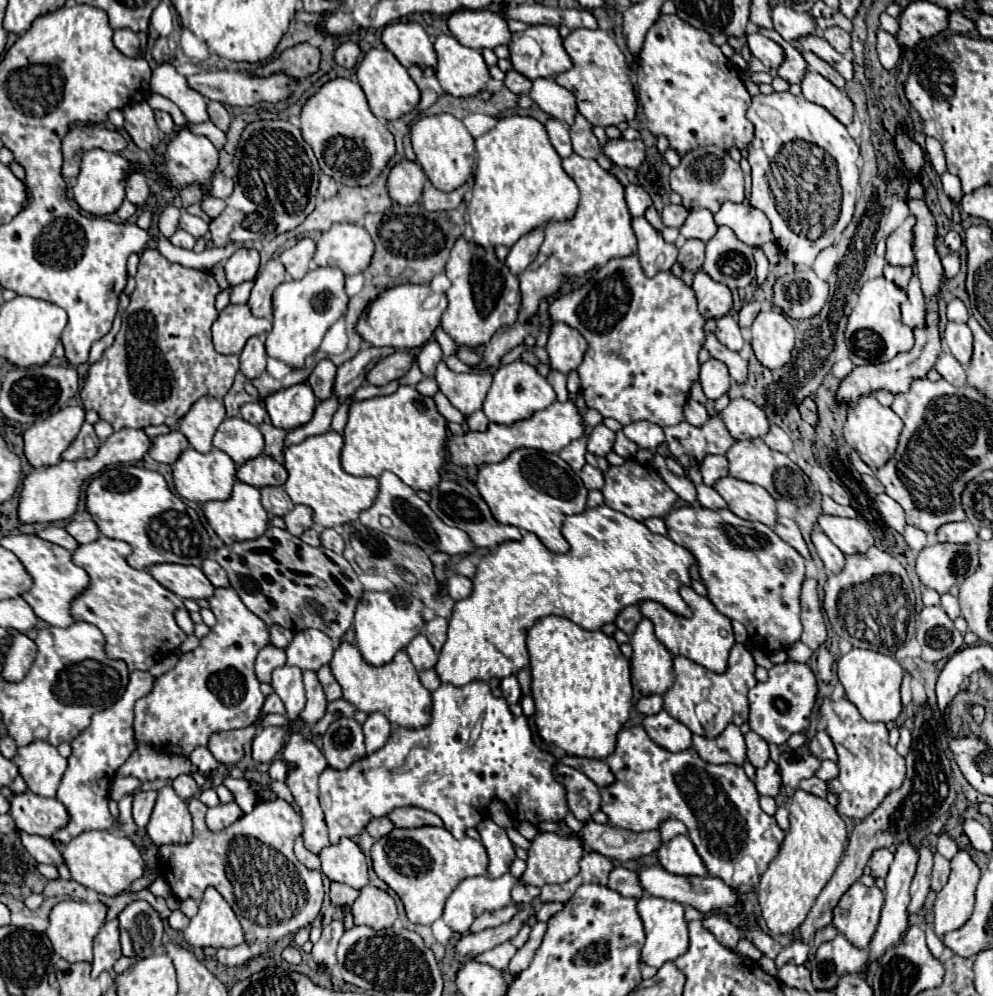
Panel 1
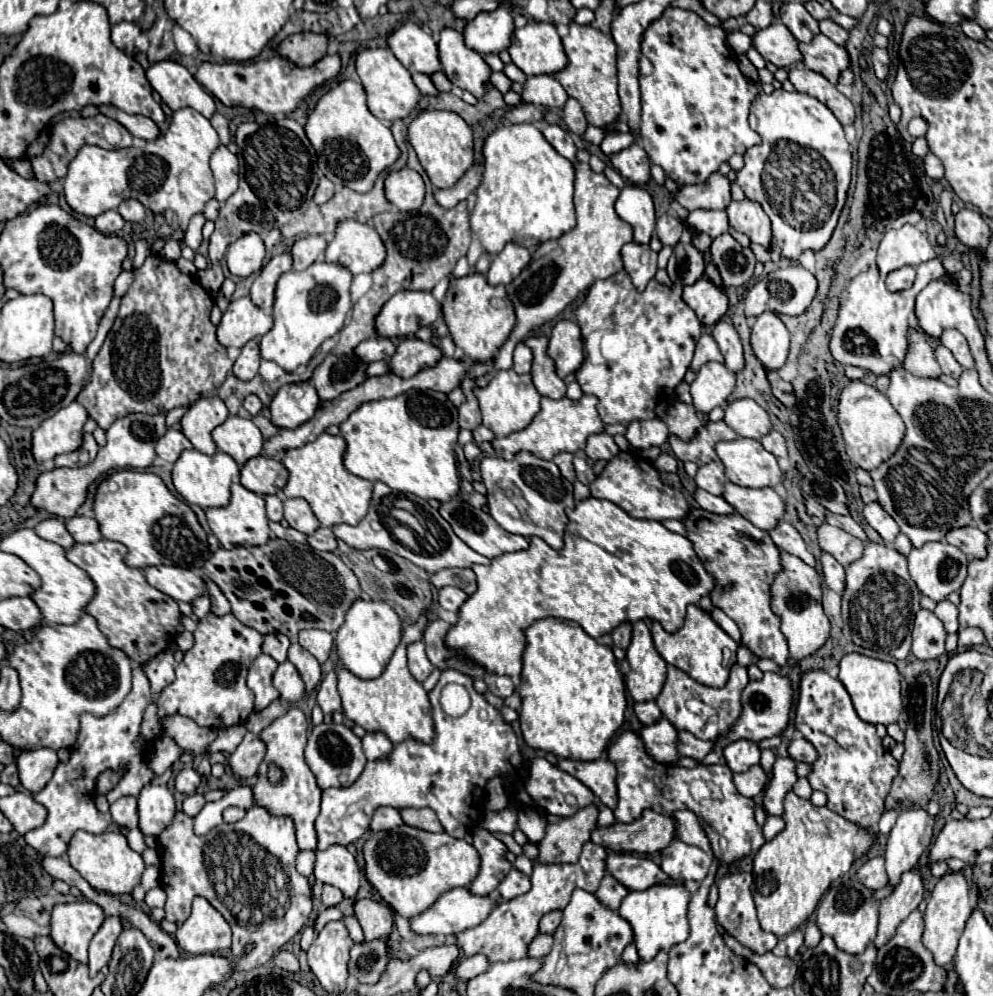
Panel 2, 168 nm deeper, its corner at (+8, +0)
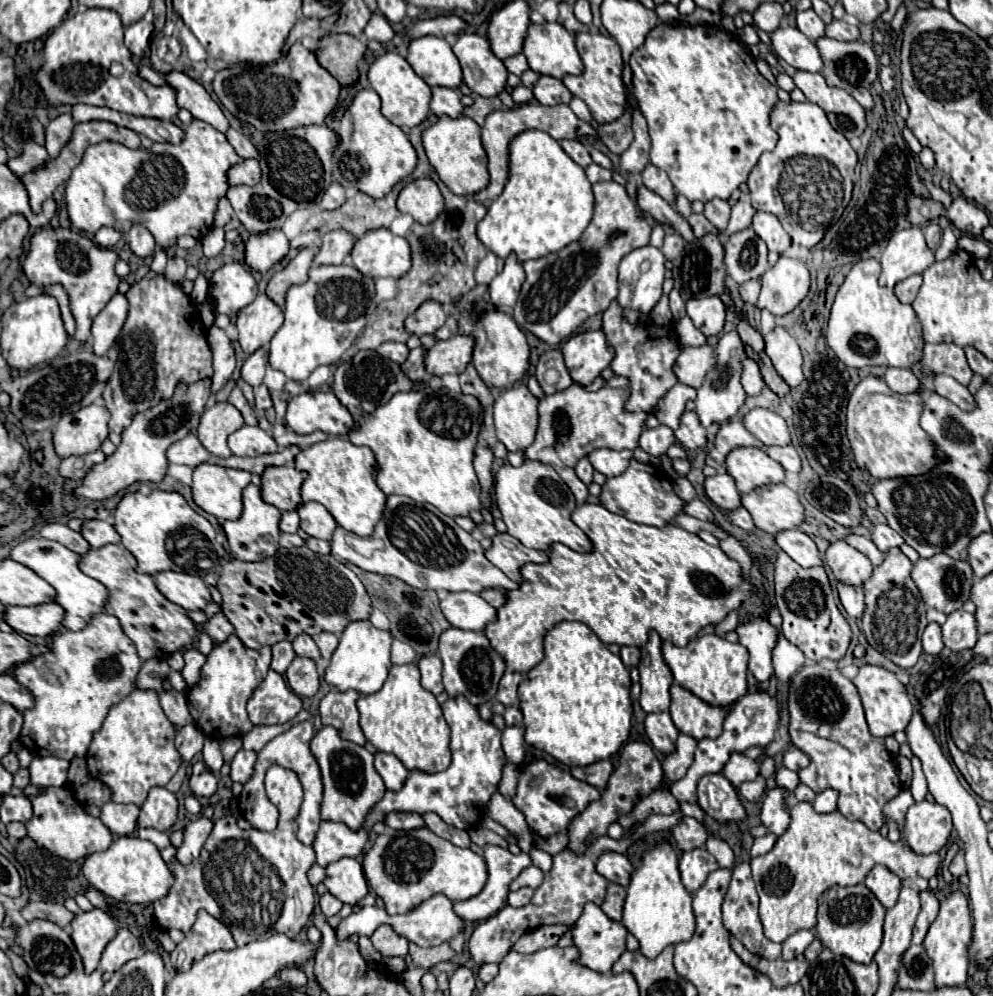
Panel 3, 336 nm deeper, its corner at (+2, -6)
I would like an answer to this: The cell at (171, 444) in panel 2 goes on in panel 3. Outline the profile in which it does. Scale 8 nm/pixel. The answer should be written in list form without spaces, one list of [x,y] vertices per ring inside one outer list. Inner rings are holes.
[[[190,433],[184,439],[170,445],[166,455],[168,455],[170,463],[188,465],[188,467],[196,467],[200,463],[206,463],[212,457],[212,453],[202,447],[202,443],[198,441],[198,437],[194,433]]]

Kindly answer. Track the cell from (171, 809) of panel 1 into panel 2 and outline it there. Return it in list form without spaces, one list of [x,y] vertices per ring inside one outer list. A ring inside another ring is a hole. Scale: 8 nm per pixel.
[[[146,785],[138,795],[140,829],[144,835],[158,837],[162,829],[172,825],[176,813],[174,795],[164,785]]]

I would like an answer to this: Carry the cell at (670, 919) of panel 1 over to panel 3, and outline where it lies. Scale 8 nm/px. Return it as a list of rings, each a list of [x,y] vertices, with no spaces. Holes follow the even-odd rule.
[[[670,839],[654,843],[654,847],[642,855],[640,867],[630,875],[622,925],[640,941],[640,951],[650,959],[660,955],[666,945],[688,941],[694,935],[696,919],[692,913],[692,895],[682,885],[678,851]]]

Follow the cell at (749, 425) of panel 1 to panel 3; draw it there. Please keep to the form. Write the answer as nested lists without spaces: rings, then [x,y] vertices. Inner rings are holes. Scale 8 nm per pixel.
[[[752,409],[744,415],[744,427],[764,445],[788,445],[790,433],[786,421],[768,409]]]

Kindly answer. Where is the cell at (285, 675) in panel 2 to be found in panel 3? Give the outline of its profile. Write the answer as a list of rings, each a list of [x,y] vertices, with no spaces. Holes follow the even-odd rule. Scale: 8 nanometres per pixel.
[[[296,657],[286,671],[288,683],[292,691],[300,697],[314,697],[320,685],[320,675],[316,669],[316,661],[310,657]]]

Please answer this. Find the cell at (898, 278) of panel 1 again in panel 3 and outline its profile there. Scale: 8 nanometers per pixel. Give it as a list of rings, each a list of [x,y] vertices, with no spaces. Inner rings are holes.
[[[912,275],[912,277],[908,277],[908,279],[904,279],[904,281],[900,281],[896,285],[896,289],[894,289],[896,297],[902,303],[912,303],[916,293],[918,293],[918,289],[920,289],[920,285],[922,285],[922,277],[920,275]]]

